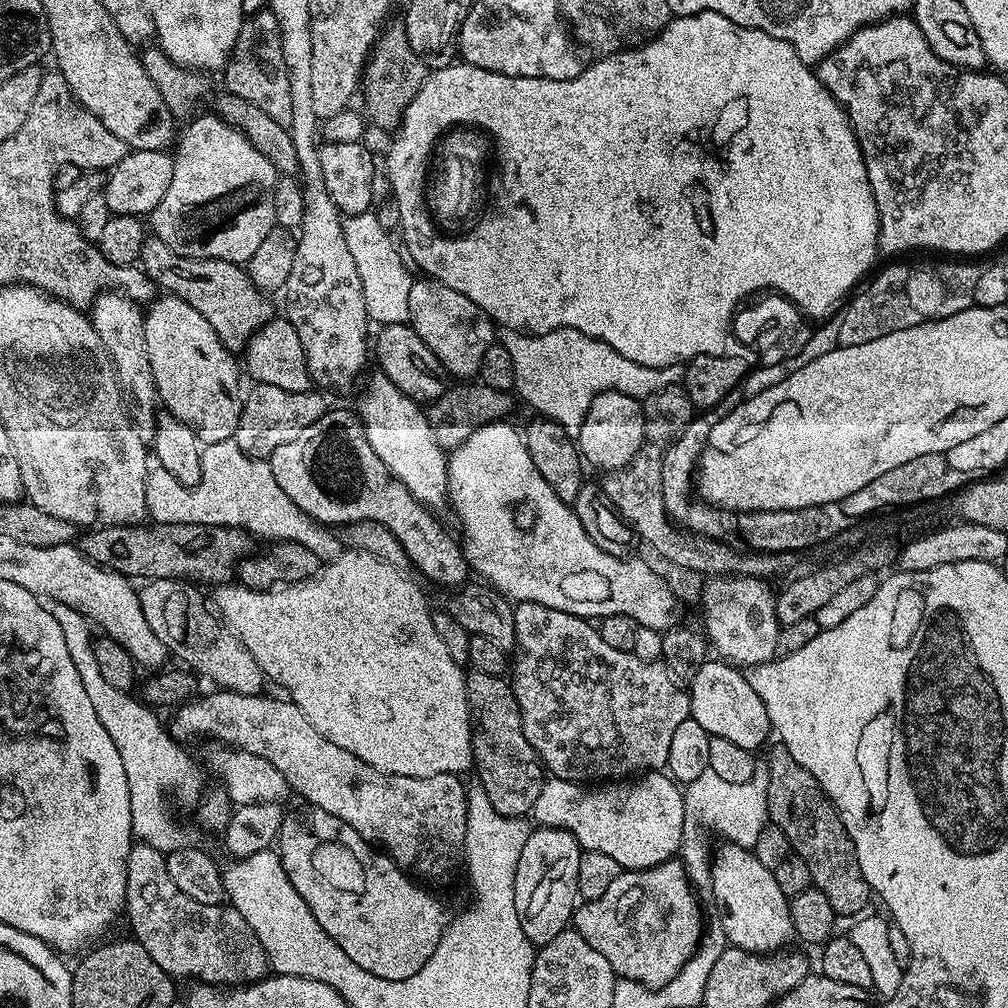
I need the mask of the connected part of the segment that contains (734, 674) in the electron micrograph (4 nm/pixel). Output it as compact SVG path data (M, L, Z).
M709 658L690 677L690 684L692 684L692 688L687 689L692 706L690 719L698 722L698 726L702 726L702 730L706 730L709 736L726 738L728 741L734 742L734 746L742 746L742 750L755 753L756 748L762 747L767 742L768 735L770 737L773 735L774 729L770 722L770 714L766 714L766 706L762 702L762 698L758 698L754 686L750 686L747 675L739 667L733 666L720 658Z

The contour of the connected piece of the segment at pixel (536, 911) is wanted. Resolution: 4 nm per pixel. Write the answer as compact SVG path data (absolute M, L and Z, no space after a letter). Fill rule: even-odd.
M540 826L529 831L514 874L514 906L518 910L518 922L522 922L522 934L526 934L533 946L558 938L558 934L573 923L580 894L578 870L581 855L580 844L565 829Z

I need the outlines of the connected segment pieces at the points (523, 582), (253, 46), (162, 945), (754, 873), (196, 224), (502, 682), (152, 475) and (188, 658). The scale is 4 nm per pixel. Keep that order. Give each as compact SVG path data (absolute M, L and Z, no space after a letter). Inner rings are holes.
M508 422L484 424L476 428L462 446L451 449L447 503L452 504L464 531L462 547L469 569L475 575L477 572L481 581L487 582L509 601L538 602L542 606L585 618L622 614L626 618L634 618L640 627L653 628L661 634L679 621L676 619L680 616L681 601L671 592L664 577L650 569L643 558L621 558L601 550L590 534L586 534L573 505L562 502L562 498L550 490L546 478L538 474L538 466L534 466L534 458L530 458L527 443Z
M270 11L253 12L238 30L238 42L234 42L232 59L224 65L224 88L230 95L237 95L274 118L279 126L291 129L290 78L286 74L286 62L282 62L282 38L278 30L278 18Z
M133 843L128 861L126 862L126 894L124 895L124 908L128 912L128 924L132 927L131 935L146 948L151 958L162 970L173 978L189 976L189 981L215 984L217 986L243 986L254 984L264 979L266 975L266 957L263 946L258 942L254 930L238 914L238 910L224 904L206 906L202 902L194 902L194 898L182 894L178 886L174 886L170 874L166 870L167 855L154 846Z
M727 842L719 845L721 848L714 852L712 865L712 891L711 899L716 899L716 908L720 911L718 922L724 927L724 935L733 948L741 948L747 952L761 954L776 954L789 947L793 943L794 933L790 922L790 910L788 909L789 897L782 894L781 887L775 881L773 869L762 866L758 862L755 851L743 848L737 844Z
M200 116L175 141L174 178L162 202L150 213L151 231L174 254L199 260L225 260L247 265L266 234L277 227L274 190L278 173L270 158L260 153L237 128L220 116Z
M469 671L466 694L472 719L475 779L486 790L486 798L490 798L492 805L502 815L527 817L533 811L545 784L546 769L522 730L522 714L512 693L511 683L503 676Z
M234 438L207 444L201 452L202 474L192 488L182 486L165 468L156 466L149 471L146 504L149 519L155 525L243 528L249 535L266 538L268 542L305 546L317 555L322 564L339 558L344 551L339 535L310 519L290 501L286 492L278 486L268 460L246 455Z
M149 580L139 589L142 614L150 622L150 630L158 634L158 642L168 647L173 657L181 660L193 673L213 680L220 690L255 696L265 691L264 671L250 658L250 650L231 632L211 607L204 605L201 589L182 580Z

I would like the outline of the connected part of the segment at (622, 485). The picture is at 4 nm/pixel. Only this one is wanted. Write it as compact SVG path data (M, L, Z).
M645 443L644 447L640 449L640 453L630 461L627 468L615 474L605 475L602 480L612 504L619 505L621 509L634 508L638 513L637 516L629 515L627 522L645 545L659 549L672 562L703 574L773 578L772 576L788 572L795 566L796 559L798 559L795 552L768 553L745 550L746 552L740 553L720 544L710 548L705 543L707 542L705 539L696 539L687 531L677 527L668 516L666 503L663 502L662 462L664 461L664 451L665 449L659 444Z

